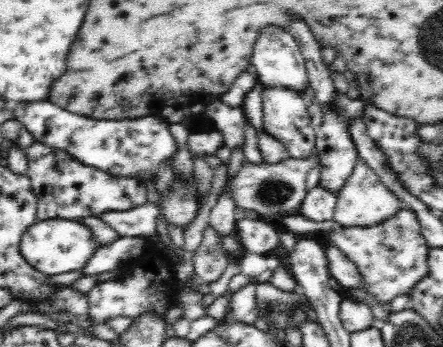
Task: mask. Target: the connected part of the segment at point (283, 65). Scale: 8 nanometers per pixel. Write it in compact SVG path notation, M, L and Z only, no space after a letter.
M266 27L260 31L258 37L260 39L256 41L256 47L252 53L252 71L258 83L262 83L262 87L266 89L280 87L280 89L288 89L304 95L304 91L310 85L310 79L308 79L304 53L300 51L300 45L294 41L294 35L290 31L284 31L282 27Z

